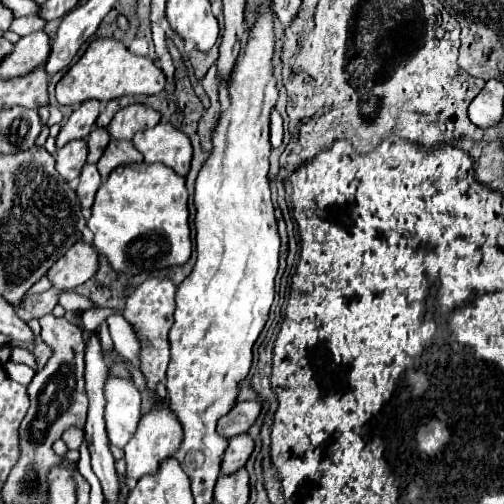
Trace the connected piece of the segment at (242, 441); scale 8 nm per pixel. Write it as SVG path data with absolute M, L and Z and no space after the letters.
M246 433L238 435L238 437L230 437L224 457L222 457L222 475L230 475L230 473L236 473L238 469L242 469L248 461L252 449L254 449L254 441Z

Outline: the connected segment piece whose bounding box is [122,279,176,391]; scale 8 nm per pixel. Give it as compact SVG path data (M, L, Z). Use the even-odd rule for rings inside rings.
M148 279L138 289L128 297L126 307L124 307L124 317L132 327L136 329L136 335L142 343L142 373L146 375L148 389L154 391L154 385L164 379L166 375L166 365L170 359L170 343L168 343L168 331L172 327L172 315L174 315L174 293L176 287L172 285L170 279Z

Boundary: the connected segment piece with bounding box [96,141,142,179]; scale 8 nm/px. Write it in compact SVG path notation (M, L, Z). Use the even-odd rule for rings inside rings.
M110 141L104 155L100 157L100 161L96 163L100 177L106 179L110 175L112 169L116 169L118 165L126 165L126 163L142 163L142 155L134 149L134 145L130 141Z

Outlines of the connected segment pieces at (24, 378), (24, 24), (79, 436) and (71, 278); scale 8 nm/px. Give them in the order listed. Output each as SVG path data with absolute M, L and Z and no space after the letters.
M8 361L8 363L4 363L4 369L6 369L6 375L8 375L12 381L20 383L20 385L28 385L28 383L32 381L32 377L34 377L34 371L32 371L30 367L22 365L22 363Z
M18 17L14 19L14 23L10 25L10 31L16 31L18 35L28 35L28 33L36 33L40 29L44 29L46 21L42 17Z
M68 429L68 431L64 431L62 439L64 439L64 443L68 445L68 449L78 449L78 447L82 445L84 433L82 433L80 429Z
M74 243L62 259L58 259L48 271L46 277L52 287L60 291L68 291L88 281L98 269L98 253L92 245Z

